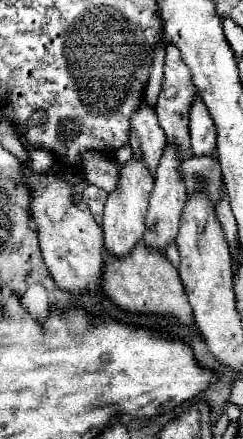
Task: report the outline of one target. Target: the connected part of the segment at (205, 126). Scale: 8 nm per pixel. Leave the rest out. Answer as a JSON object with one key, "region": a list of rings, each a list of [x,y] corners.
{"region":[[[199,97],[195,99],[189,113],[189,133],[191,133],[191,151],[195,157],[211,155],[215,151],[217,127]]]}

